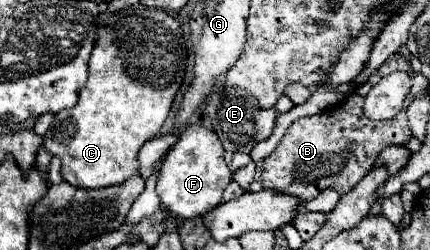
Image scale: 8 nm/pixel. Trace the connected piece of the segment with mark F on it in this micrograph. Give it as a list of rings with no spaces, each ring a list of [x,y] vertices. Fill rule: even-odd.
[[[188,124],[180,132],[178,142],[166,154],[160,166],[158,180],[156,180],[156,192],[162,204],[172,214],[184,220],[192,220],[216,208],[222,202],[222,192],[228,184],[230,184],[230,168],[224,162],[224,148],[222,148],[218,134],[202,124]]]

